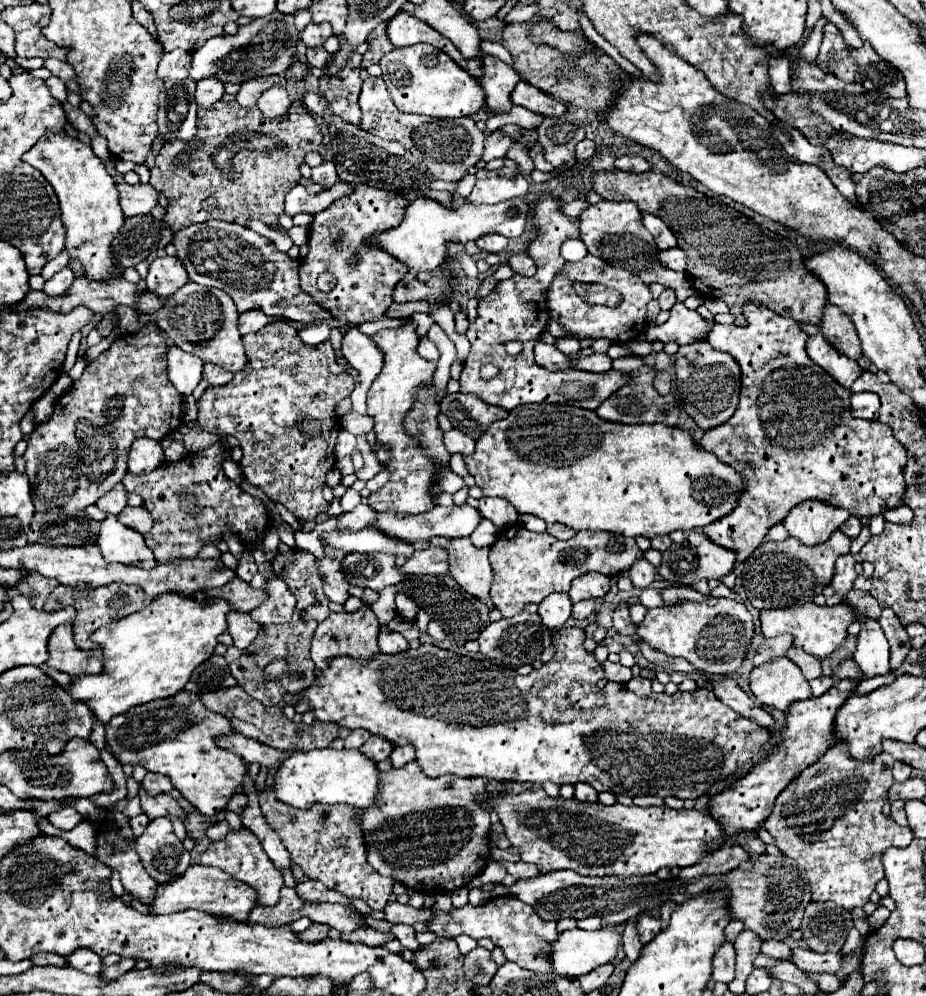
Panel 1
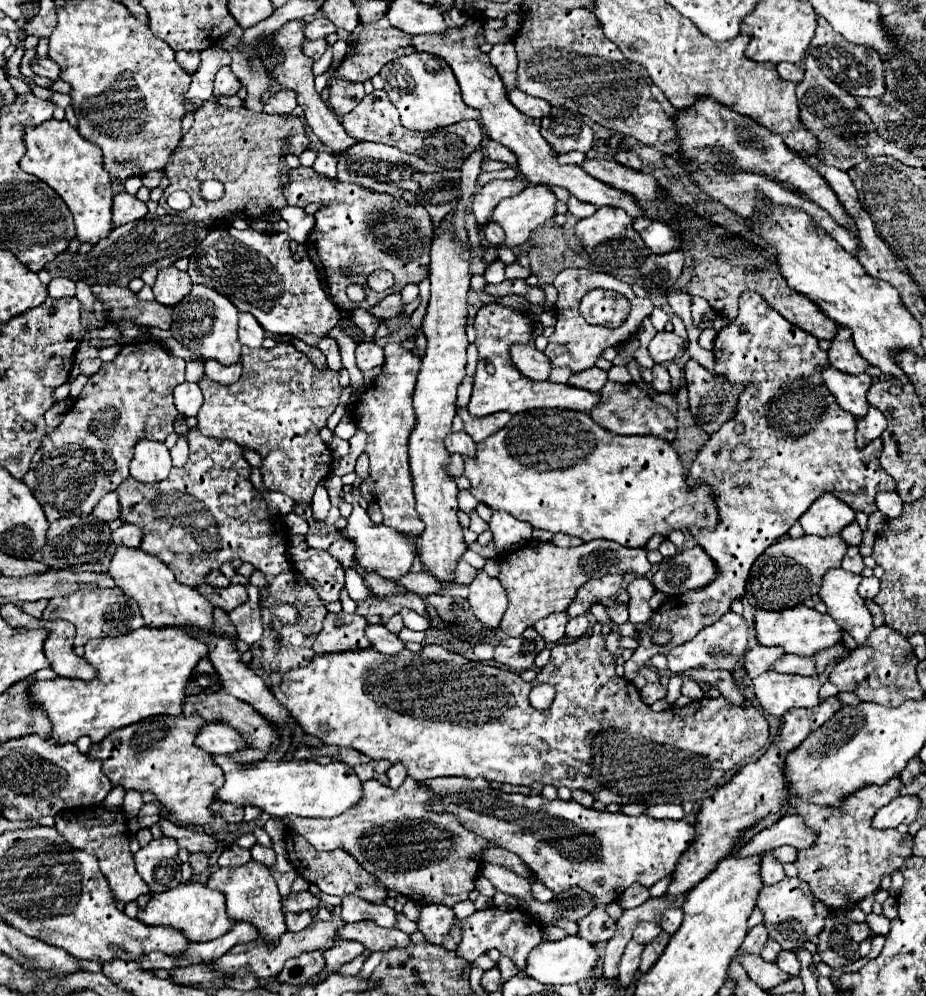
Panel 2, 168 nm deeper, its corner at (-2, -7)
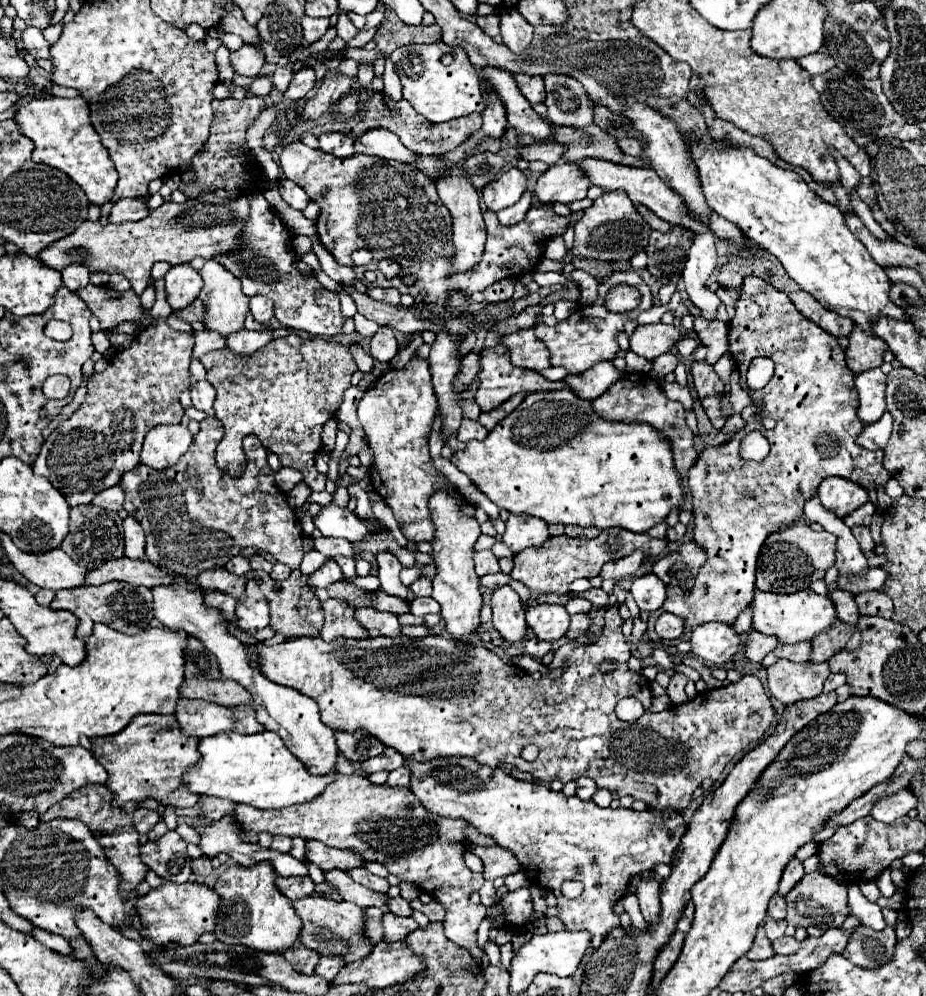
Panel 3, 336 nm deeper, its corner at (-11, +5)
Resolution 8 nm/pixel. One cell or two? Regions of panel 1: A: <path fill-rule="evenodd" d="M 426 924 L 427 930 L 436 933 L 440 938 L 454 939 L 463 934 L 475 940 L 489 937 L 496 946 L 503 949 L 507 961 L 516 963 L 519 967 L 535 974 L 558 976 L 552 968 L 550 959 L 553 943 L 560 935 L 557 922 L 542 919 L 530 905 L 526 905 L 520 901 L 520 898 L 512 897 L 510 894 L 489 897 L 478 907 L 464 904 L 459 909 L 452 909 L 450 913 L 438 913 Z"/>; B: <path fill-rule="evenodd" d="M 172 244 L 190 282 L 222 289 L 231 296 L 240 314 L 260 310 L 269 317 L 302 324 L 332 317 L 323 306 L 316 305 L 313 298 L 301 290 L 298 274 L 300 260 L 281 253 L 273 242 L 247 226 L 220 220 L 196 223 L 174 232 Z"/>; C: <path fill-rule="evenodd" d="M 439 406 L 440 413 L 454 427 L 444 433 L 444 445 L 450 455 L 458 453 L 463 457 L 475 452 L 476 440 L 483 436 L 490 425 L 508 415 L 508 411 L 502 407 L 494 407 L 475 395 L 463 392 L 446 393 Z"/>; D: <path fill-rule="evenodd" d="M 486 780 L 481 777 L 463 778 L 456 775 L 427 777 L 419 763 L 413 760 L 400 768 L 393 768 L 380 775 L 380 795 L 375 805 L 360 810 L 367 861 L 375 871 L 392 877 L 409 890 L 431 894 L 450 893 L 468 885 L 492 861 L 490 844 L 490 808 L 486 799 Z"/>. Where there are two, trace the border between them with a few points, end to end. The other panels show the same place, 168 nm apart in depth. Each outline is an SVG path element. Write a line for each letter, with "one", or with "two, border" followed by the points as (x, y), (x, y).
A: one
B: one
C: two, border (454, 428), (462, 430), (475, 440)
D: one

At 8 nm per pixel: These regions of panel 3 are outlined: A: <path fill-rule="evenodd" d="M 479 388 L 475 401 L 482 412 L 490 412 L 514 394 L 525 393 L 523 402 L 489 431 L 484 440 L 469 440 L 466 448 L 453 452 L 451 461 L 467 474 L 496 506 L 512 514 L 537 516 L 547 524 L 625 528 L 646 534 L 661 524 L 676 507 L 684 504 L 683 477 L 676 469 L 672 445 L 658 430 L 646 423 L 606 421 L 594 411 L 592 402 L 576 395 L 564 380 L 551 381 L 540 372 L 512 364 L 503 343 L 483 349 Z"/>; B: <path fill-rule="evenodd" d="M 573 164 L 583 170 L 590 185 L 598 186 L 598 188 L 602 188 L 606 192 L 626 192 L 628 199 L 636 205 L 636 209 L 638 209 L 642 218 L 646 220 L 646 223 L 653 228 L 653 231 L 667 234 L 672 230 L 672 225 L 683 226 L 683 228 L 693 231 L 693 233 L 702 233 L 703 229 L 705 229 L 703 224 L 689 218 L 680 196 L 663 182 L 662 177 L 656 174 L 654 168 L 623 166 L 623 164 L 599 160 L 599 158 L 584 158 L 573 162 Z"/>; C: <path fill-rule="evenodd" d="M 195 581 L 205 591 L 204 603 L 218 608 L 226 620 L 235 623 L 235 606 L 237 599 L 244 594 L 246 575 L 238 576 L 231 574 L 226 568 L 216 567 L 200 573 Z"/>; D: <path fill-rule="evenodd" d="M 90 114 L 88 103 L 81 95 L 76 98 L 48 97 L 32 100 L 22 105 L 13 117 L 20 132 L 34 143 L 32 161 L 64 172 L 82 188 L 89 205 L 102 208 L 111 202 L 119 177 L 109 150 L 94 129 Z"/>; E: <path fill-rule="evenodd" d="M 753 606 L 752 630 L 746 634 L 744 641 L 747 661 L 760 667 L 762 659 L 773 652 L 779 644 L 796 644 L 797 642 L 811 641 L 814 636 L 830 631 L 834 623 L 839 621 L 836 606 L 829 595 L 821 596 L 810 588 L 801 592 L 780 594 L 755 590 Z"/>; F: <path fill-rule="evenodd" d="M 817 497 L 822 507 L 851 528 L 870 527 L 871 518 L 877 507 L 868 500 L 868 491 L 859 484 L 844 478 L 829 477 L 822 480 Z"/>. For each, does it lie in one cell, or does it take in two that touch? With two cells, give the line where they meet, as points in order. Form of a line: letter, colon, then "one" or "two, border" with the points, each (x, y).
A: two, border (568, 389), (533, 391), (526, 395)
B: two, border (636, 205), (639, 203), (647, 207), (671, 225)
C: two, border (205, 591), (219, 590), (236, 599)
D: one
E: two, border (752, 630), (755, 629), (762, 633), (773, 635), (780, 643)
F: two, border (868, 500), (865, 504), (857, 507), (842, 518)

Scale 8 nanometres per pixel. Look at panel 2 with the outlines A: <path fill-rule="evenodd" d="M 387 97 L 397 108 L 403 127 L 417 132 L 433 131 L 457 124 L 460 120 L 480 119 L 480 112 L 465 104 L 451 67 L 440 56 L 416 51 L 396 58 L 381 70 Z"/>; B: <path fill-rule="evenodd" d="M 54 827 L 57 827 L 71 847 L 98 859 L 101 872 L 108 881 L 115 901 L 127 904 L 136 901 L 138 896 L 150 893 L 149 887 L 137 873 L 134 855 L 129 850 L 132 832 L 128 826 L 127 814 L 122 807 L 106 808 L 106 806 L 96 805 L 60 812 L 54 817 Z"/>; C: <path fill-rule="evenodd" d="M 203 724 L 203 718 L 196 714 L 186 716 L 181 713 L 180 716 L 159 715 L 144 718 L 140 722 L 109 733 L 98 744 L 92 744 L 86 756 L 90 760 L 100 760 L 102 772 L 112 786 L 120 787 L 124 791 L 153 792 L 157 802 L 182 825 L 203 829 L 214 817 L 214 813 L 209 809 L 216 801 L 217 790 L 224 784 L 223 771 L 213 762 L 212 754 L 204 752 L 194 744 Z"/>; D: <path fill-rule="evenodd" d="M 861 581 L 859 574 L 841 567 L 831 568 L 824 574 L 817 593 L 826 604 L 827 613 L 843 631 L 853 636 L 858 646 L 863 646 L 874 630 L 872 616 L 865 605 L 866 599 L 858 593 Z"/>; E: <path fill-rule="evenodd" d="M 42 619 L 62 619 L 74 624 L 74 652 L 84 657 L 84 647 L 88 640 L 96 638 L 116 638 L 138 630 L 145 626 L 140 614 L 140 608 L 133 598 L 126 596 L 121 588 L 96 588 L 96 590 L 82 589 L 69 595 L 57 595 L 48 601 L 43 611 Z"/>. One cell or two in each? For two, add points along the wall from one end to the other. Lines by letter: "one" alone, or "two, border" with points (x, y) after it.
A: one
B: one
C: one
D: one
E: one

